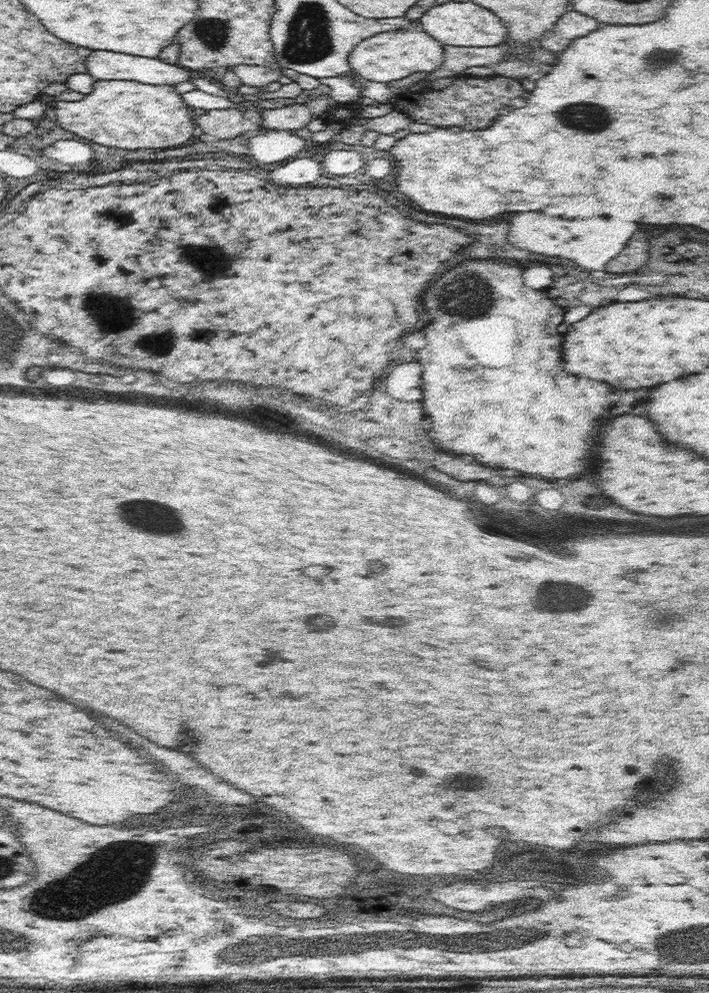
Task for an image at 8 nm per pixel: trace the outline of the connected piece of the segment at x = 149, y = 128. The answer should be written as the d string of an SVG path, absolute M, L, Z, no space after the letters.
M96 80L89 94L78 101L58 101L54 104L56 122L60 128L74 132L86 140L96 142L101 147L116 147L126 150L162 150L178 147L190 140L196 122L192 119L192 109L182 100L181 94L174 91L174 86L152 86L135 80Z

